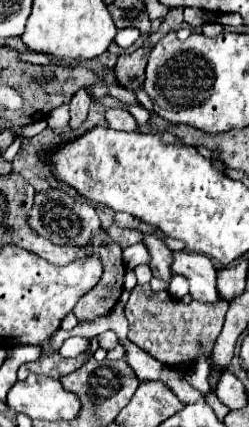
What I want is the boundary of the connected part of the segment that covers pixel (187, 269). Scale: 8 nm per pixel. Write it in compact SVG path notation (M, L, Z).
M176 251L172 271L182 273L184 277L190 279L192 299L202 301L202 303L222 301L218 287L216 287L216 267L206 255Z

